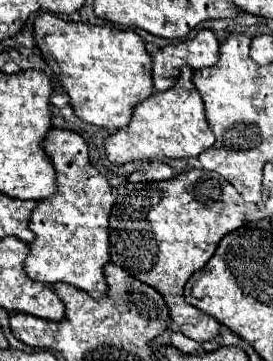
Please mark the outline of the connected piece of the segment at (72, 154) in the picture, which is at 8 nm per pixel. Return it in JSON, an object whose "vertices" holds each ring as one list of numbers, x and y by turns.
{"vertices":[[49,129,43,147,55,167,57,191,39,201,31,213,29,227,35,233,35,239,27,243,29,257,23,261,23,271,33,281,45,285,63,281,89,293,93,299,99,299,99,295,105,295,107,291,101,267,109,263,107,219,115,195,111,193,107,179,89,163,87,143,81,135,65,129]]}

